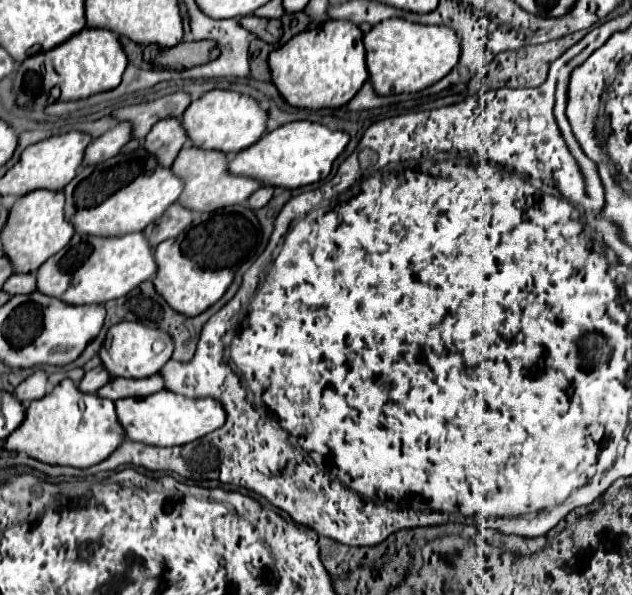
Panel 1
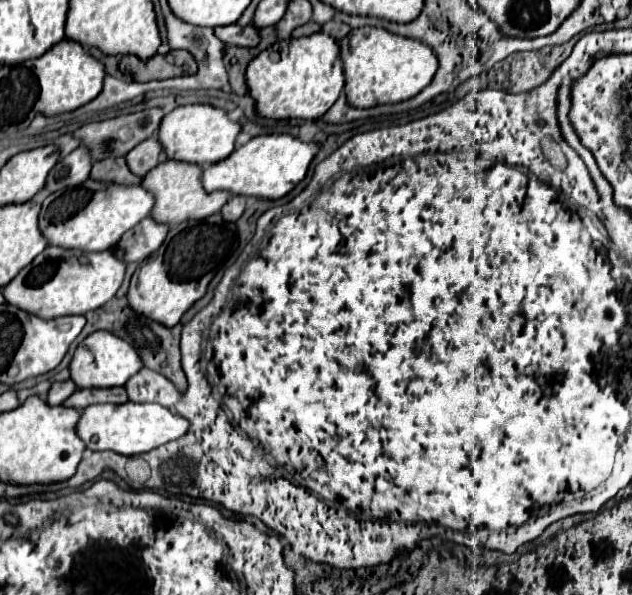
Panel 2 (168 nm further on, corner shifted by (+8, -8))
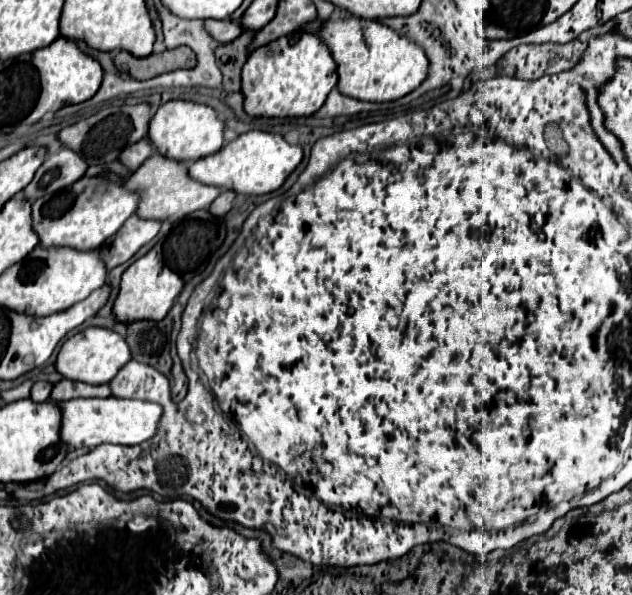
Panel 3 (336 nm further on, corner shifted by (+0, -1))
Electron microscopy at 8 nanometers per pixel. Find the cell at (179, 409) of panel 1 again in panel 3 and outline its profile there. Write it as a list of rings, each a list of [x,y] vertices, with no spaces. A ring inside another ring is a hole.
[[[106,397],[106,399],[72,399],[60,403],[64,411],[62,423],[62,439],[72,447],[96,447],[102,443],[114,445],[140,445],[146,439],[154,437],[158,425],[162,421],[162,405],[150,401],[136,401],[136,399],[120,399],[120,397]]]

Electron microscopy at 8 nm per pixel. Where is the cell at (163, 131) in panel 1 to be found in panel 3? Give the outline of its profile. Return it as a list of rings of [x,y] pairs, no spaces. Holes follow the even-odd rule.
[[[140,139],[138,143],[134,143],[132,147],[128,147],[128,149],[124,149],[124,151],[120,153],[120,161],[122,161],[130,171],[136,171],[136,167],[140,167],[152,153],[154,153],[154,149],[152,149],[150,139]]]

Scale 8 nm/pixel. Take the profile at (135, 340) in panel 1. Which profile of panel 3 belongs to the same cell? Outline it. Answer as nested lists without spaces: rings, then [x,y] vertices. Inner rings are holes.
[[[88,327],[76,335],[72,335],[60,349],[56,359],[56,369],[66,379],[72,381],[84,381],[90,385],[102,385],[110,383],[120,367],[124,367],[128,361],[132,361],[132,351],[122,335],[118,335],[112,329],[106,327]]]

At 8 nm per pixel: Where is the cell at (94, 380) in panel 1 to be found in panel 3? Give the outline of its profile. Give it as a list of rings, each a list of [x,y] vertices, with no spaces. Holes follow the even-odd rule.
[[[38,381],[38,383],[34,383],[34,387],[32,387],[30,399],[36,401],[36,403],[44,403],[44,401],[50,399],[50,393],[52,393],[52,383],[48,383],[48,381]]]

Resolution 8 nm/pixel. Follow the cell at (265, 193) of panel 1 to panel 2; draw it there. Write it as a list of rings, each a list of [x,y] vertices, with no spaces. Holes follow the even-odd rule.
[[[232,196],[230,202],[226,202],[226,204],[222,206],[220,214],[222,214],[222,218],[224,218],[226,222],[236,222],[236,220],[242,216],[244,206],[246,206],[246,198],[244,198],[244,196]]]

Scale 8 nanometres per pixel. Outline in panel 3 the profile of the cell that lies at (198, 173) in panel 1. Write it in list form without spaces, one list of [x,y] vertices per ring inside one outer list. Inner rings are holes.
[[[156,153],[152,159],[146,159],[130,179],[124,181],[124,187],[130,191],[136,191],[140,195],[140,211],[136,211],[144,219],[158,219],[158,221],[180,221],[182,217],[208,209],[212,201],[222,193],[218,187],[198,183],[196,179],[190,177],[188,165],[182,161],[166,159],[164,155]]]

